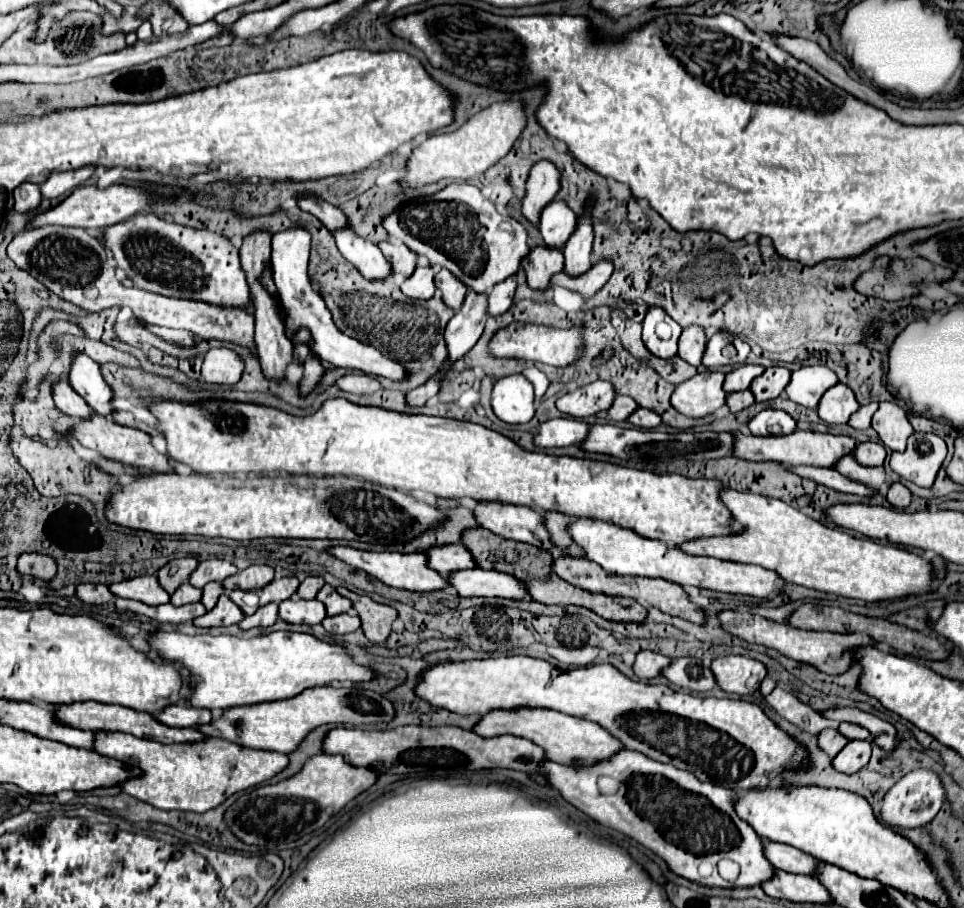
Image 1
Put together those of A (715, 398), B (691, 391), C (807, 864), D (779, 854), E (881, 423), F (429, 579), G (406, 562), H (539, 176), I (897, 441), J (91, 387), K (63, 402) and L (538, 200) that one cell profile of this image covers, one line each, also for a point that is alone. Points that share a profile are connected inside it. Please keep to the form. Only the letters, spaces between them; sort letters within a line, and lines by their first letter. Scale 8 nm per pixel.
A B
C D
E I
F G
H L
J
K

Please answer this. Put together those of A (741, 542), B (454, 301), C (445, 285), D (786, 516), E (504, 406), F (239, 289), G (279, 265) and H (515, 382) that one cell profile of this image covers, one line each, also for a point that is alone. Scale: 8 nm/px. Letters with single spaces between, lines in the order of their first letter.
A D
B C
E H
F
G

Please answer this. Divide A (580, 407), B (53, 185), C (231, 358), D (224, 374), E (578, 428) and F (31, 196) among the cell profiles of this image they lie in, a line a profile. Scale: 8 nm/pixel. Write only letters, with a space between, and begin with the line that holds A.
A
B
C D
E
F

